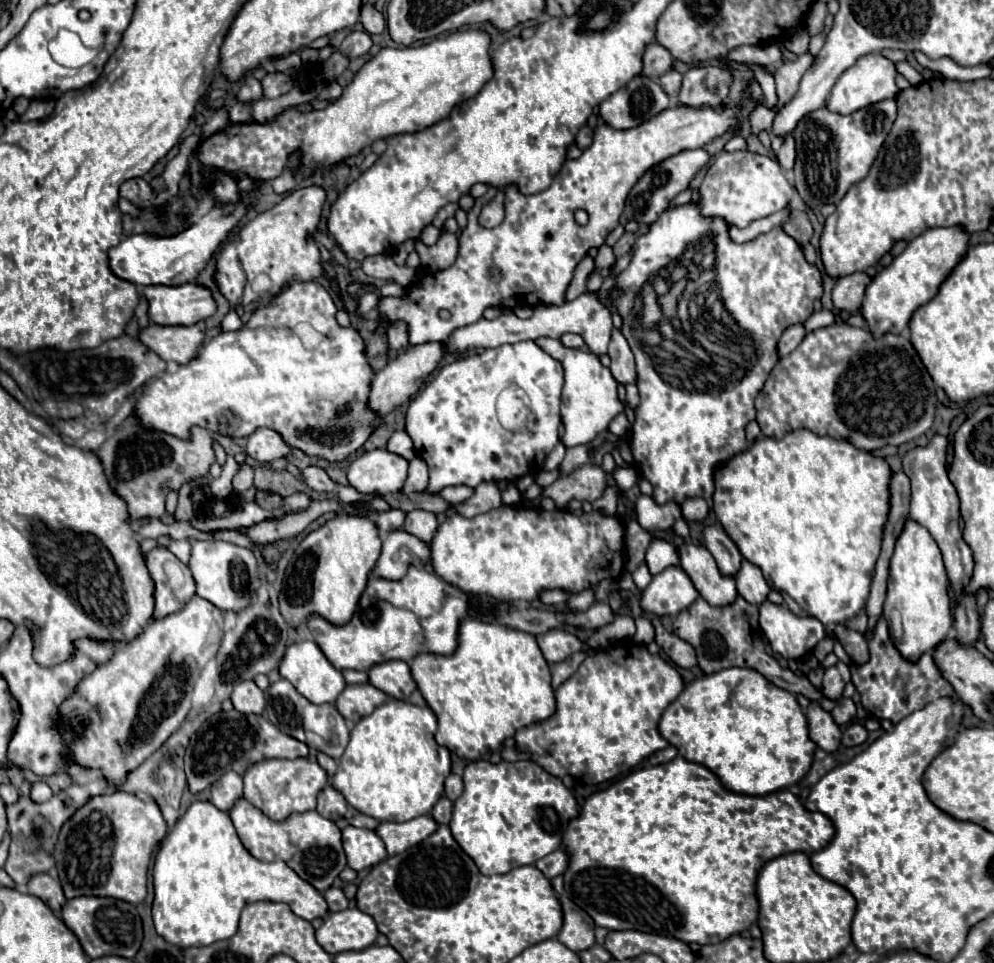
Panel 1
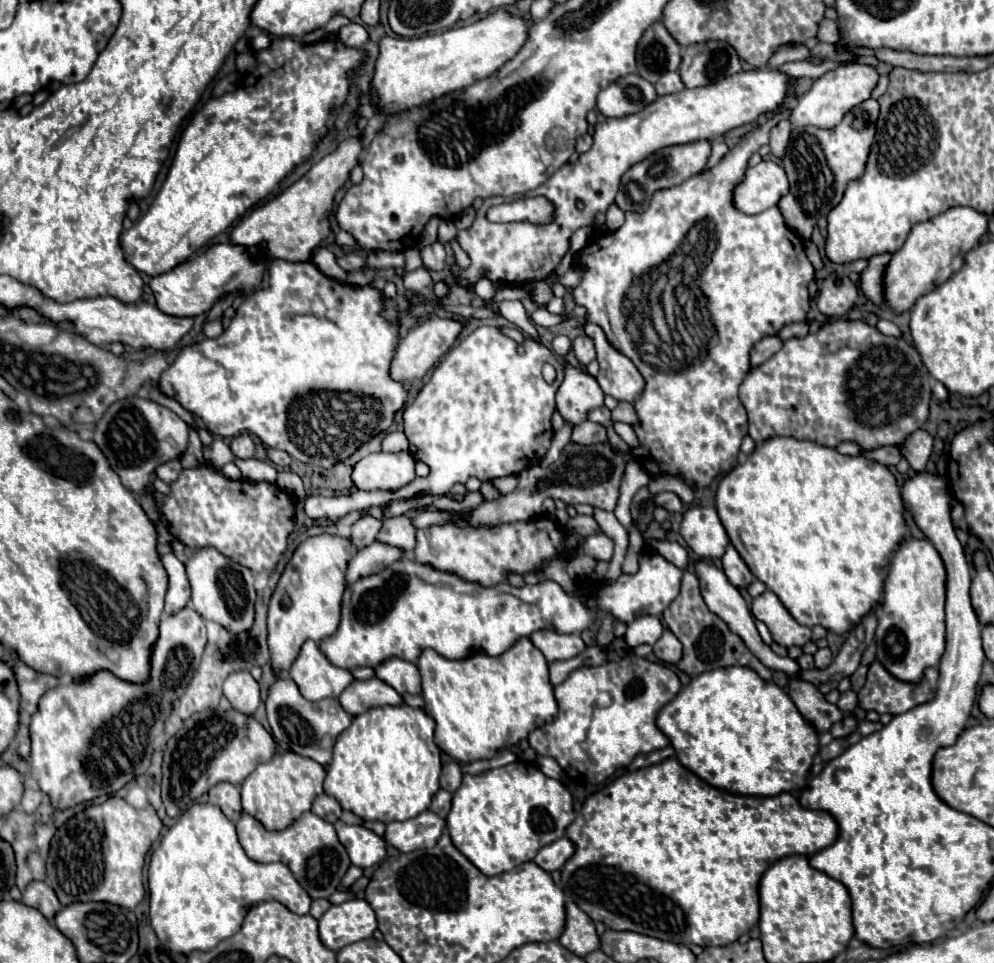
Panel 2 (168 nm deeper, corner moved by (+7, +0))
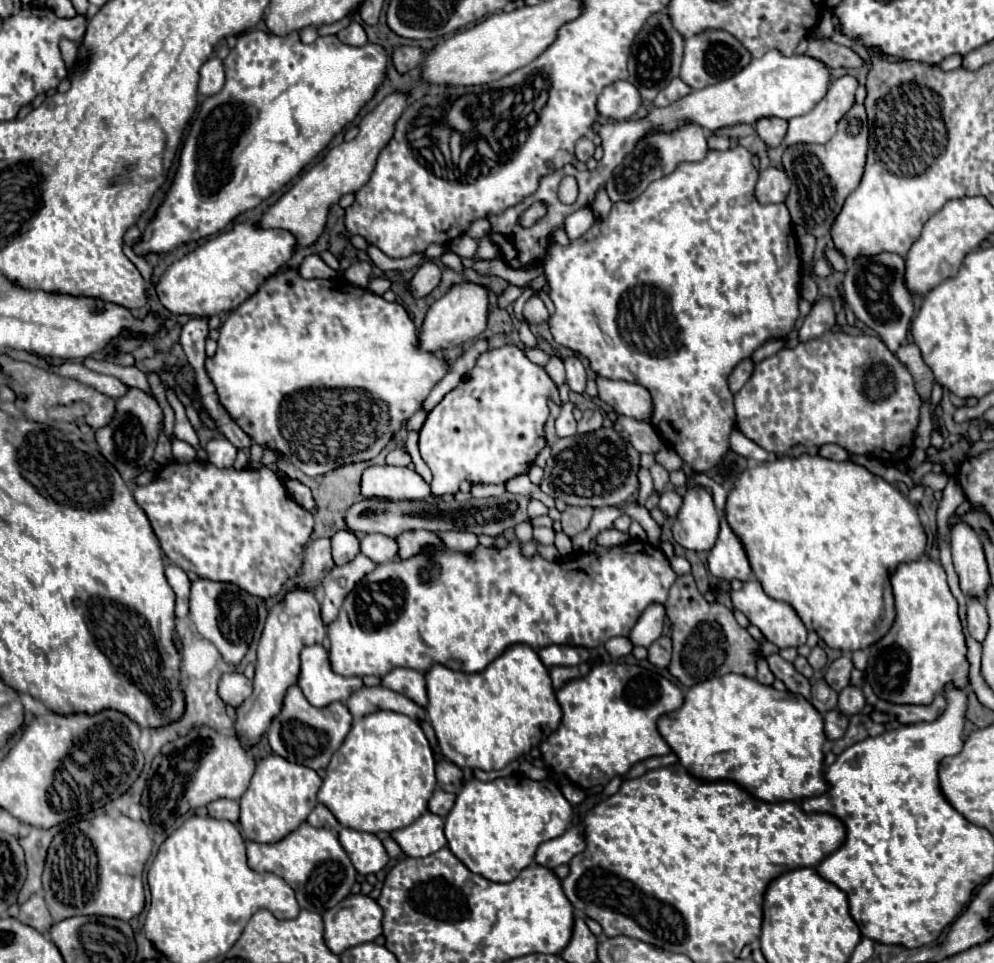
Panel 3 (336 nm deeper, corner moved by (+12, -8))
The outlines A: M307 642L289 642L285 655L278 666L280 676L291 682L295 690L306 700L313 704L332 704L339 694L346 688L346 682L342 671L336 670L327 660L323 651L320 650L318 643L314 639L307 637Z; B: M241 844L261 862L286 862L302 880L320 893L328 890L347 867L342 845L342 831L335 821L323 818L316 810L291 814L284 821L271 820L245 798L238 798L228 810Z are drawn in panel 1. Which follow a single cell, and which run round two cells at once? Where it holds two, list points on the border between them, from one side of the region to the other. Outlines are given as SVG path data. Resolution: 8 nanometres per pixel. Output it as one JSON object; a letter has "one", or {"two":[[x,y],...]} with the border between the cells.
{"A":"one","B":"one"}

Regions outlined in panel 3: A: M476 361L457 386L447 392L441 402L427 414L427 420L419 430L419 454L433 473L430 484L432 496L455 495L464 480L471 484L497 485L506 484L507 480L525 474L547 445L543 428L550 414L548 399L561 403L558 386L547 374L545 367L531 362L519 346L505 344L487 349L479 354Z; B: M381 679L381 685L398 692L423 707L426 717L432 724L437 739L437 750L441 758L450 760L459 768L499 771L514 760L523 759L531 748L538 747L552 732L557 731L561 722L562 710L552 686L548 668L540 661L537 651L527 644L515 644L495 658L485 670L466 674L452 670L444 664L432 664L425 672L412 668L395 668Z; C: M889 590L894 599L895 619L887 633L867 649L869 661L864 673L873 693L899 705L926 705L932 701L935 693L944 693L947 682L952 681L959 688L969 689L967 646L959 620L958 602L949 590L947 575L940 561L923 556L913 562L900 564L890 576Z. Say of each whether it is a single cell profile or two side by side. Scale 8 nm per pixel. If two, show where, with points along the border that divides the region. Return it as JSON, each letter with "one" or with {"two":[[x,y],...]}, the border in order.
{"A":"one","B":{"two":[[424,672],[427,697],[425,709]]},"C":"one"}

